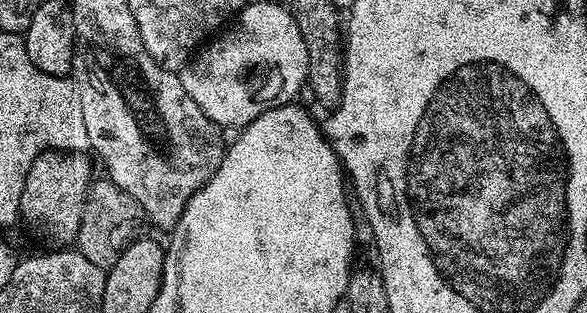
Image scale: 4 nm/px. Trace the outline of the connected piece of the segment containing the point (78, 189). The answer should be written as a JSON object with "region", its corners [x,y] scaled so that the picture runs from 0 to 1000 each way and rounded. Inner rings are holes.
{"region":[[[82,482],[61,505],[51,550],[46,553],[37,633],[32,639],[32,700],[58,744],[92,773],[90,783],[121,783],[138,722],[143,642],[157,581],[157,543],[147,502],[150,498],[143,492]]]}

